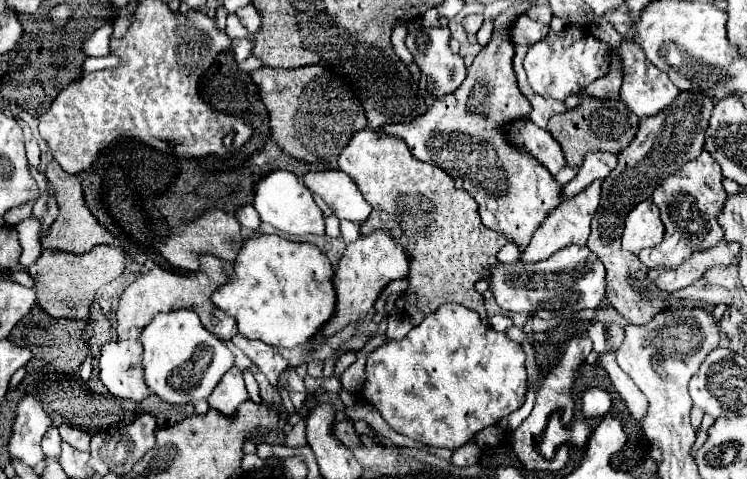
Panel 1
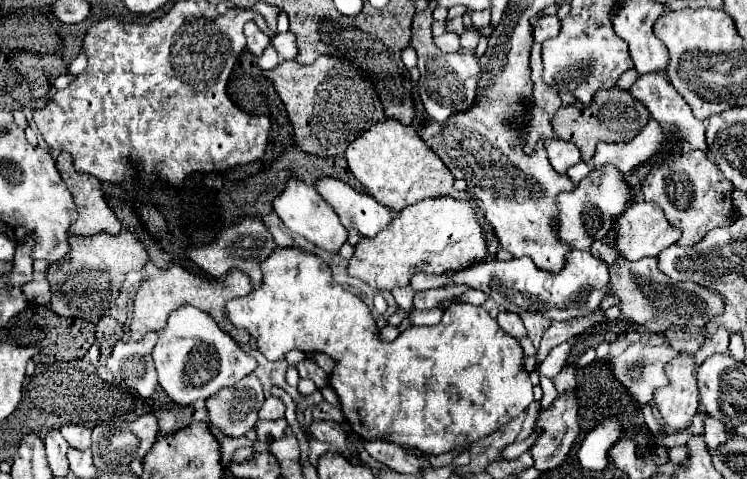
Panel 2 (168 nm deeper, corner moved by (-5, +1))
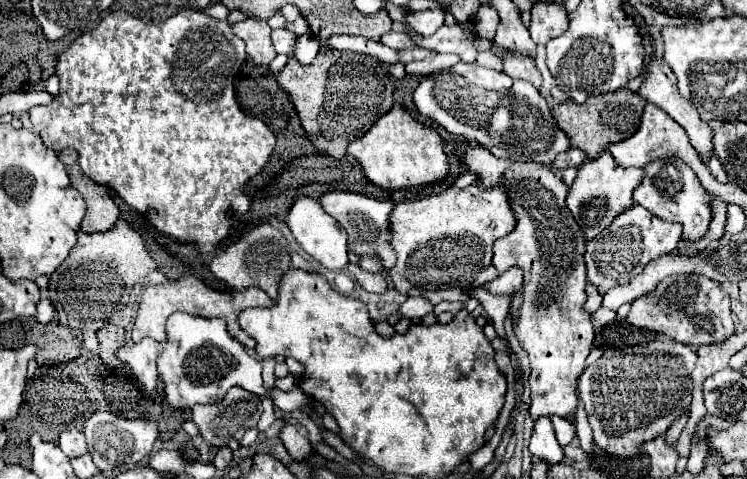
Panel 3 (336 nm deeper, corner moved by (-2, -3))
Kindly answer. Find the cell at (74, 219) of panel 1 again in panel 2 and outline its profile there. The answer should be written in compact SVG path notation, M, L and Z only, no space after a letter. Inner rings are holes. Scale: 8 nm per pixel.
M60 152L56 164L78 210L76 222L70 224L70 236L94 236L100 232L116 236L122 230L122 224L108 208L100 190L100 180L90 174L76 172L68 152Z

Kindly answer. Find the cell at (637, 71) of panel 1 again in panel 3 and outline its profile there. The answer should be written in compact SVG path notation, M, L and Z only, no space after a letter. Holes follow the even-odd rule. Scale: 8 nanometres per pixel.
M711 158L711 162L709 162L707 166L709 166L711 174L713 174L713 176L715 176L719 182L723 182L723 184L727 184L727 182L729 182L729 176L727 176L727 172L725 172L723 164L721 164L717 158Z

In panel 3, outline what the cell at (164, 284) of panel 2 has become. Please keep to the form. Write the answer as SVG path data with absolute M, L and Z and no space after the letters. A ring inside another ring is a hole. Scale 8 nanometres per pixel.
M155 270L155 272L149 274L149 278L147 278L145 284L147 283L157 284L143 288L141 296L139 296L139 302L135 304L135 310L133 310L133 328L131 328L133 342L139 342L143 338L153 338L157 342L163 342L165 340L165 322L167 322L167 318L173 312L187 312L187 314L193 314L193 316L225 318L227 326L229 326L229 332L235 338L239 338L245 348L251 350L251 348L255 348L255 340L241 330L241 326L237 322L237 316L245 308L257 308L257 306L271 306L273 304L273 300L261 288L247 288L243 292L225 294L225 292L217 292L217 290L209 288L207 284L203 284L195 276L183 276L179 280L169 280L159 270Z

